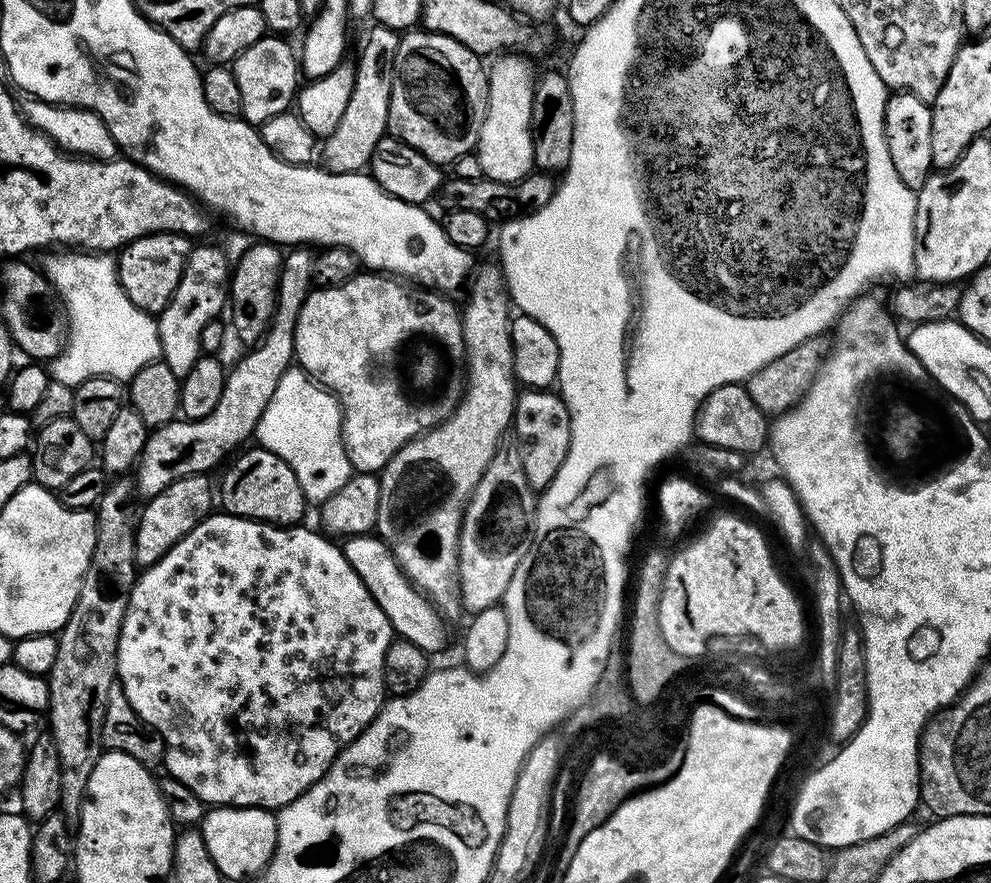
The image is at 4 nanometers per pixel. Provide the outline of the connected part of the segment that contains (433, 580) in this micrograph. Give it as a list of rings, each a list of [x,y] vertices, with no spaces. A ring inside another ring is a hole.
[[[499,267],[484,268],[475,273],[471,281],[472,293],[468,305],[462,308],[464,328],[464,358],[466,361],[466,383],[452,415],[437,423],[423,434],[408,441],[399,452],[395,452],[388,464],[379,473],[380,497],[375,535],[383,540],[393,559],[404,571],[405,576],[419,588],[433,605],[457,603],[458,600],[458,551],[462,535],[462,521],[466,515],[464,503],[468,495],[475,493],[480,479],[490,466],[497,448],[505,439],[504,431],[513,427],[513,416],[518,395],[518,373],[512,347],[513,329],[508,328],[510,297],[504,283],[504,273]]]

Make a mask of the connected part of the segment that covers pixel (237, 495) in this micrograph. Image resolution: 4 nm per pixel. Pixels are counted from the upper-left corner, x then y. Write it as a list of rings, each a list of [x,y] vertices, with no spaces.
[[[253,446],[245,447],[240,457],[235,459],[223,469],[224,477],[218,484],[218,504],[230,516],[241,516],[247,520],[258,520],[261,524],[274,524],[277,526],[296,526],[301,523],[304,516],[306,501],[302,494],[302,486],[298,486],[298,478],[294,470],[278,454],[268,448]]]

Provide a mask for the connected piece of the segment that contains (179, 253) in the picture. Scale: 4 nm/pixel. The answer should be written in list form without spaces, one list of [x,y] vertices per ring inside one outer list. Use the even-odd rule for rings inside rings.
[[[155,232],[153,236],[143,236],[125,244],[118,256],[118,279],[120,285],[126,290],[130,302],[134,302],[134,306],[145,310],[165,308],[171,302],[178,282],[184,277],[189,251],[189,237],[179,236],[177,232]]]

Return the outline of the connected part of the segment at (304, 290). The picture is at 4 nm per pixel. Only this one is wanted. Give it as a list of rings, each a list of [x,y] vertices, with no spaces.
[[[304,246],[293,247],[289,252],[283,257],[271,323],[258,343],[249,347],[249,352],[233,368],[227,369],[218,406],[214,406],[214,410],[201,420],[177,418],[149,431],[148,440],[134,465],[134,492],[137,497],[144,496],[145,501],[150,501],[162,494],[166,486],[182,478],[211,473],[215,464],[223,465],[224,456],[231,457],[232,450],[240,443],[243,445],[243,440],[255,433],[270,398],[274,398],[274,386],[278,386],[281,374],[293,363],[298,314],[314,288],[315,255]]]

